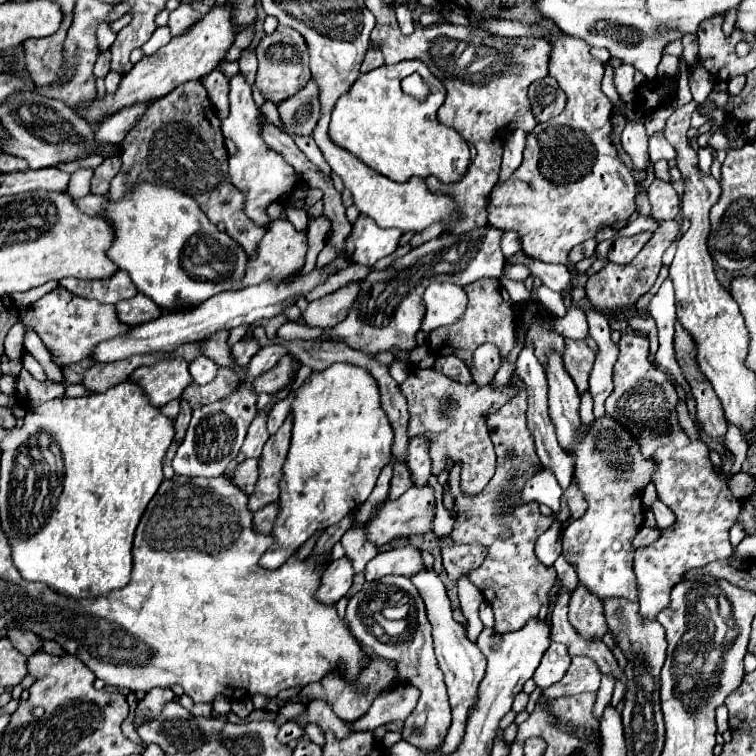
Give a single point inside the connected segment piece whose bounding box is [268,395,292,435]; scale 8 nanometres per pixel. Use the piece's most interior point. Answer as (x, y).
(280, 412)

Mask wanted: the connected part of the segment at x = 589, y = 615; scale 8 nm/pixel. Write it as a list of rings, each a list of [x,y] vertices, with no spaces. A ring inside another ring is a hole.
[[[578,585],[570,595],[568,619],[584,639],[602,639],[608,633],[602,601],[582,585]]]

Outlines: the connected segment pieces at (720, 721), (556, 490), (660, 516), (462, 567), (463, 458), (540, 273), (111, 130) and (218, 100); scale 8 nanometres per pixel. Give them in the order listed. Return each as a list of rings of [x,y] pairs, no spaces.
[[[725,704],[716,709],[716,724],[717,731],[720,731],[721,734],[729,730],[729,714]]]
[[[540,467],[524,485],[522,489],[522,499],[524,503],[536,501],[539,504],[548,505],[554,513],[560,511],[560,495],[562,489],[556,481],[556,477],[552,477],[550,469]]]
[[[656,499],[656,501],[650,505],[650,509],[652,509],[652,513],[654,513],[660,529],[666,529],[666,527],[670,527],[670,525],[674,523],[674,513],[672,513],[662,501]]]
[[[438,543],[442,551],[442,563],[450,581],[458,581],[462,575],[468,575],[472,569],[478,569],[488,555],[484,545],[446,545]]]
[[[414,367],[400,385],[400,391],[408,399],[408,437],[424,437],[428,441],[432,475],[438,477],[442,471],[448,471],[448,461],[460,463],[464,493],[480,493],[492,479],[496,467],[494,445],[488,437],[486,419],[516,395],[516,385],[508,383],[504,387],[494,387],[488,383],[486,387],[478,387],[474,381],[470,385],[462,385],[450,377],[444,377],[442,373],[436,373],[436,369]]]
[[[524,253],[514,255],[516,263],[524,263],[532,269],[532,275],[540,277],[546,287],[558,287],[560,293],[566,291],[566,295],[572,299],[572,287],[570,287],[570,271],[566,265],[548,265],[548,263],[538,263]]]
[[[136,103],[128,109],[118,111],[114,117],[104,121],[100,129],[96,129],[96,141],[100,141],[100,145],[120,145],[124,135],[136,125],[136,121],[140,121],[146,107],[146,103]]]
[[[214,69],[212,73],[208,73],[206,77],[200,79],[202,85],[208,91],[208,99],[212,101],[216,113],[220,119],[228,117],[228,77],[224,77],[218,69]]]

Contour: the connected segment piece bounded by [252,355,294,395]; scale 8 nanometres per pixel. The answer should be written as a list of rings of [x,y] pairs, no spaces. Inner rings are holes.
[[[286,355],[268,373],[256,377],[256,381],[252,381],[252,387],[256,389],[258,395],[260,395],[260,389],[282,389],[282,387],[290,385],[290,381],[292,381],[292,375],[294,375],[292,367],[294,367],[294,359],[290,355]]]

